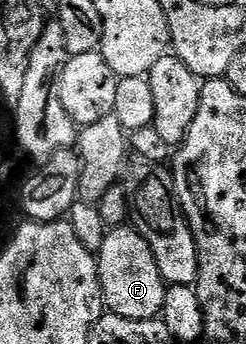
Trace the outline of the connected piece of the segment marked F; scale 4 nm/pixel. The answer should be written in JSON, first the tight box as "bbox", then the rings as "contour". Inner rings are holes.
{"bbox":[96,226,168,320],"contour":[[[133,226],[109,229],[96,254],[98,277],[102,283],[102,299],[113,315],[133,320],[152,320],[162,315],[168,287],[152,258],[148,242]]]}

